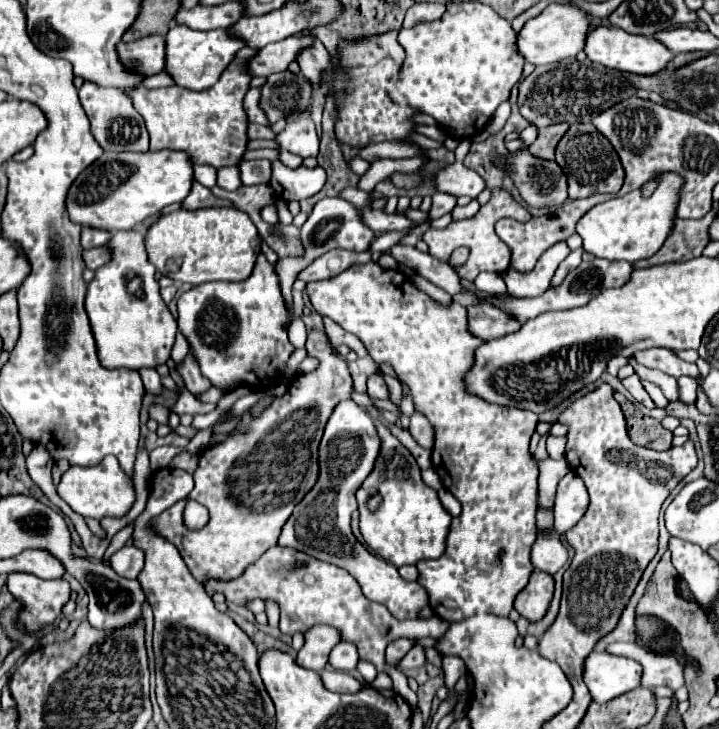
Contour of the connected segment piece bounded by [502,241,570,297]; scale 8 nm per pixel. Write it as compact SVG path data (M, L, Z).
M560 241L542 253L542 257L538 259L536 267L530 273L518 273L516 269L510 267L502 275L504 283L508 285L508 293L512 297L538 297L540 293L544 293L544 289L550 287L556 267L568 257L568 253L570 253L568 245Z

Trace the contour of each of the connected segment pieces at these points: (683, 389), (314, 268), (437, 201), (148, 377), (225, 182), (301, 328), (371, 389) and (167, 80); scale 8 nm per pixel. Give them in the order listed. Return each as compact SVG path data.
M680 377L678 382L678 393L680 393L680 401L682 403L696 403L696 389L698 389L698 381L692 377Z
M332 249L328 253L324 253L322 257L318 257L316 261L312 261L312 265L308 265L302 273L298 273L298 279L302 279L304 283L310 281L320 281L320 279L330 279L338 273L342 273L344 269L356 265L356 263L368 263L372 261L372 253L352 253L346 249Z
M436 193L436 195L432 195L432 207L428 211L426 223L432 223L432 221L440 219L442 215L450 213L454 207L456 207L456 197L452 197L448 193Z
M140 369L140 377L142 377L144 389L148 395L152 395L152 397L162 395L164 387L162 387L162 381L160 381L160 375L156 373L156 369Z
M224 167L224 169L218 169L218 185L224 187L226 191L236 191L236 189L242 185L238 167Z
M294 318L288 329L288 338L292 341L295 348L305 346L307 339L307 331L304 322L301 319Z
M370 375L368 377L368 395L378 397L378 399L388 399L388 387L380 375Z
M164 70L158 74L145 77L142 80L141 85L148 88L148 89L154 89L154 88L161 88L161 87L169 87L174 85L173 79L167 74L167 72Z

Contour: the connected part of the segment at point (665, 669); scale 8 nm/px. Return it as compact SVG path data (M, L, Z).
M614 643L608 647L608 651L636 659L638 663L642 663L642 667L644 667L642 687L654 689L654 687L666 685L674 691L684 687L684 667L672 655L656 655L636 643Z

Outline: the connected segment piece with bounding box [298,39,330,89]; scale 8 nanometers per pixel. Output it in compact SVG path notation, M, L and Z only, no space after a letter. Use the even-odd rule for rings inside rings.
M316 39L316 43L310 49L300 53L298 65L302 69L302 75L308 77L308 81L312 81L312 89L320 89L324 69L330 69L330 55L324 49L324 45Z

